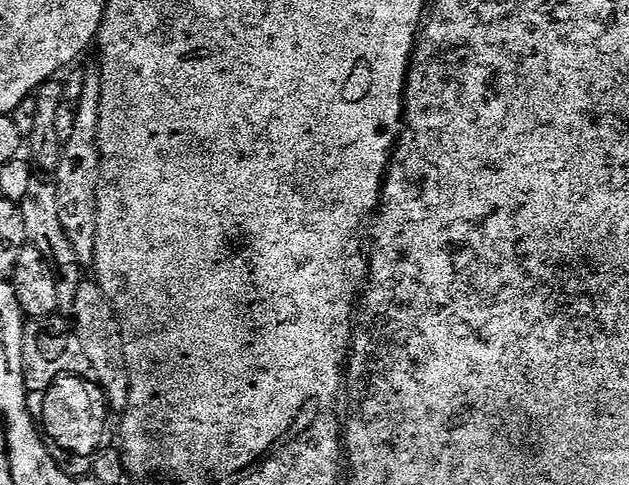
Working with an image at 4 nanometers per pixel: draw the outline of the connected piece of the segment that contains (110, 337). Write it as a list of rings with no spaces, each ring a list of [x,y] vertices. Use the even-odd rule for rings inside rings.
[[[97,281],[81,282],[75,296],[73,320],[76,324],[74,333],[80,340],[84,354],[93,368],[100,375],[103,390],[106,393],[107,405],[116,414],[125,413],[130,395],[130,372],[125,353],[125,337],[122,333],[121,321],[109,298],[106,298]]]

